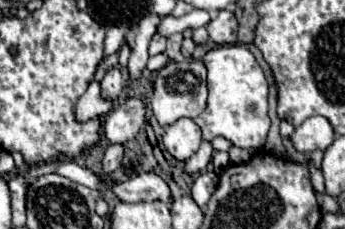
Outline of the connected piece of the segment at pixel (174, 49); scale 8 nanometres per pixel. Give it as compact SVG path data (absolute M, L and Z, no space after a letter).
M175 33L175 35L169 37L167 49L165 49L165 53L169 55L169 59L173 59L173 61L186 60L186 58L181 55L181 41L183 41L183 35L181 35L181 33Z

